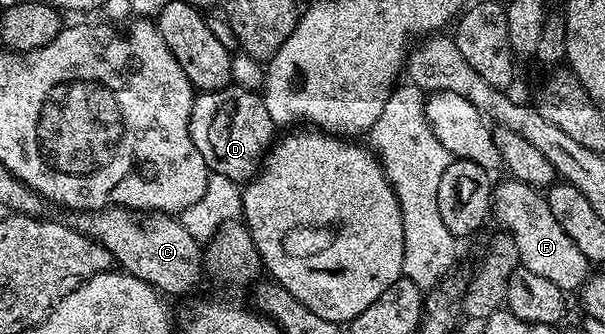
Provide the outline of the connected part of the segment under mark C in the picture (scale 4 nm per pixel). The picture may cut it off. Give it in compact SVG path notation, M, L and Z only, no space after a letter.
M104 208L90 212L75 212L70 215L70 225L76 232L99 242L113 256L118 267L134 278L145 280L153 289L158 290L160 295L187 294L203 278L203 266L205 270L204 247L194 239L182 226L180 219L175 216L147 216L142 222L142 217L136 216L126 208Z

